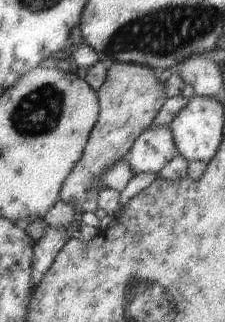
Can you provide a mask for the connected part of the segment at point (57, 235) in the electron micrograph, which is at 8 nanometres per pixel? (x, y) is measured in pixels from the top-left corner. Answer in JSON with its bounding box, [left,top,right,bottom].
[32,217,81,291]

